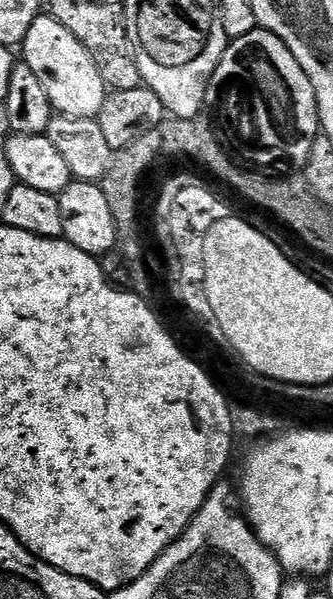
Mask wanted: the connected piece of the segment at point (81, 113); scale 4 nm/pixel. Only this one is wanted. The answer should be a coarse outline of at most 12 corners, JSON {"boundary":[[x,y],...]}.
{"boundary":[[50,16],[21,47],[68,118],[99,115],[109,87],[85,44]]}

